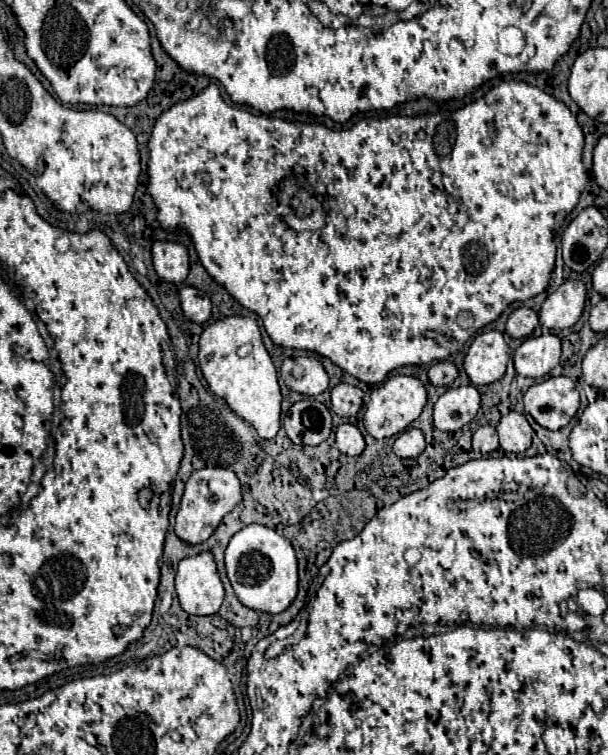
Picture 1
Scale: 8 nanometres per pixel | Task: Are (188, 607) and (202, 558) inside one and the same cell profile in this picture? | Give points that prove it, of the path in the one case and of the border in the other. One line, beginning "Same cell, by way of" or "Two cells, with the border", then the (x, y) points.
Same cell, by way of (189, 601)

